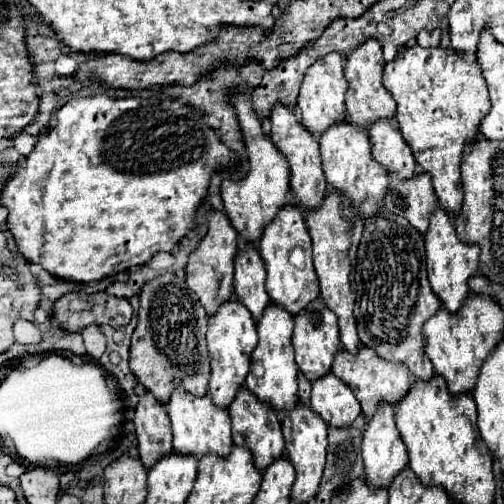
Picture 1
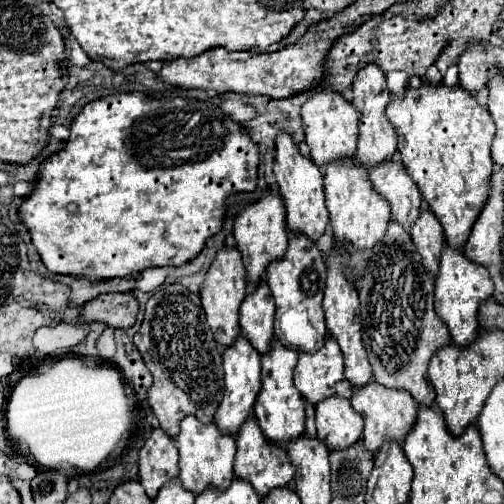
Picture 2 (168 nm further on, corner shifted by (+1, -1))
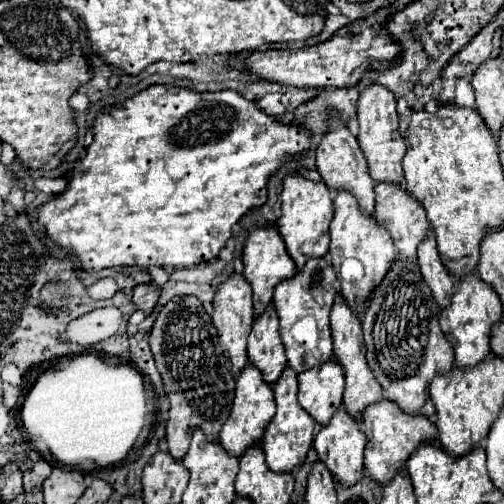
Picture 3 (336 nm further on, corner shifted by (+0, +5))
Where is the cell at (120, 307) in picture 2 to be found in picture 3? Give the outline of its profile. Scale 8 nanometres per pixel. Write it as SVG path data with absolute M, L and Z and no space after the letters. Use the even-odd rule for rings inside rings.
M146 284L146 286L136 286L134 288L134 296L132 296L132 302L136 304L136 308L140 308L142 312L150 314L156 300L158 300L158 290L154 284Z

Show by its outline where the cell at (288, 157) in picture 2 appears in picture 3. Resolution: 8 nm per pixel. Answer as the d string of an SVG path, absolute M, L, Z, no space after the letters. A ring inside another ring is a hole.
M288 174L282 184L280 200L282 200L282 216L278 220L278 232L286 242L288 254L292 256L296 266L302 268L306 258L324 256L328 252L328 244L330 244L328 226L334 214L330 190L322 180L314 182L304 178L302 174Z

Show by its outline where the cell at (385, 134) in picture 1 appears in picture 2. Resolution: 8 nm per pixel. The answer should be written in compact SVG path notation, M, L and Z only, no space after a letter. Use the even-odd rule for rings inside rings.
M395 156L391 162L369 168L369 180L373 190L389 202L391 218L409 232L413 220L419 216L421 194L409 174L403 170L399 158Z

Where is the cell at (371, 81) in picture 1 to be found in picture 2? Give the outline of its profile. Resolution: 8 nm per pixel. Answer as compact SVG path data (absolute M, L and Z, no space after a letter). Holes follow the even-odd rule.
M369 64L361 68L353 82L353 106L359 112L359 144L357 144L357 160L365 168L373 168L381 162L387 162L397 152L397 134L385 116L385 108L389 104L391 92L385 82L385 74L379 66Z

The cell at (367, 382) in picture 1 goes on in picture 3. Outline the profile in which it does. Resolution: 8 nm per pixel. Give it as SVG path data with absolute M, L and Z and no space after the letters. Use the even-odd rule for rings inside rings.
M380 400L362 412L362 424L366 432L366 450L364 450L364 468L374 476L380 484L392 480L392 476L404 468L408 456L418 448L420 442L432 440L436 436L436 426L422 414L406 414L392 400Z

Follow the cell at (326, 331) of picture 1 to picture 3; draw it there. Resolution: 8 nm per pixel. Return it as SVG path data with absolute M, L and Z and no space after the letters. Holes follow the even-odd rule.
M336 358L298 374L298 402L320 424L326 424L330 412L342 406L342 388L344 368Z

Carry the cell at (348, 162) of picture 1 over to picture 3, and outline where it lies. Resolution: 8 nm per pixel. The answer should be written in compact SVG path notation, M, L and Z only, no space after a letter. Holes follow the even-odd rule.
M338 190L334 194L334 218L330 224L330 256L336 272L340 275L340 292L350 306L356 302L364 302L370 292L378 286L378 280L386 276L386 268L390 268L396 248L386 232L384 224L376 220L374 214L364 214L360 210L358 200L348 190Z

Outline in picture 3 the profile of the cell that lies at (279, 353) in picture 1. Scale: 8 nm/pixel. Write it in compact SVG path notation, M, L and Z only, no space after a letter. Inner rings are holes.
M286 366L282 376L272 386L274 402L276 402L276 414L266 426L266 432L262 438L262 450L266 454L268 468L274 472L280 472L280 470L288 472L296 464L302 464L306 458L306 452L314 440L314 420L296 400L296 392L298 392L298 378L296 376L298 374L290 366Z

